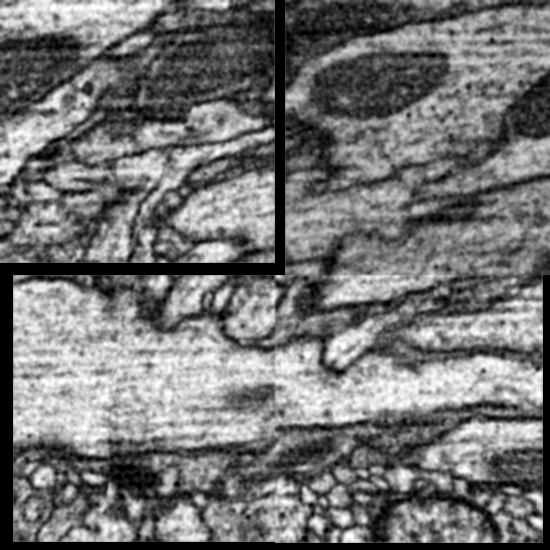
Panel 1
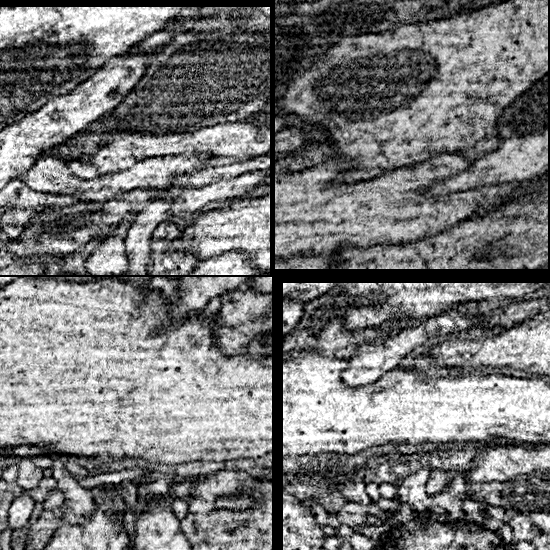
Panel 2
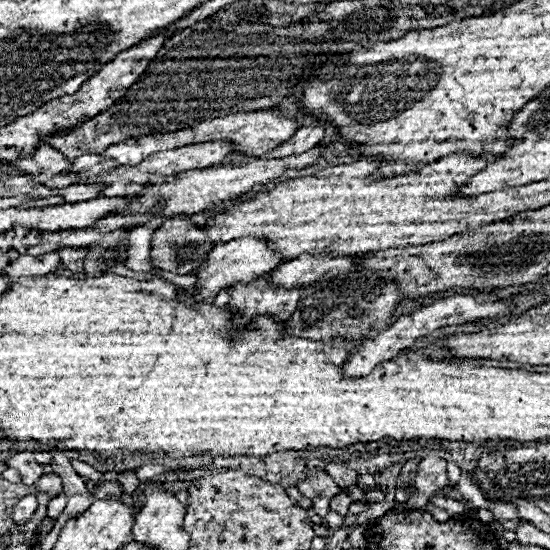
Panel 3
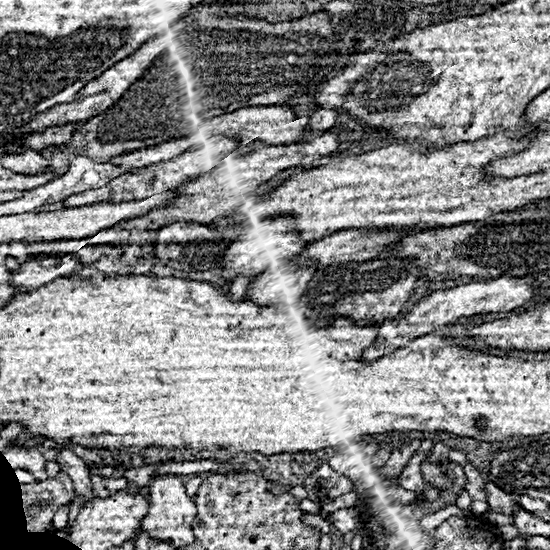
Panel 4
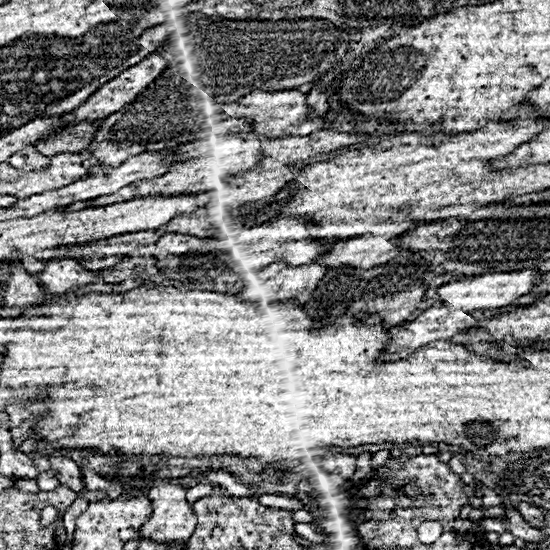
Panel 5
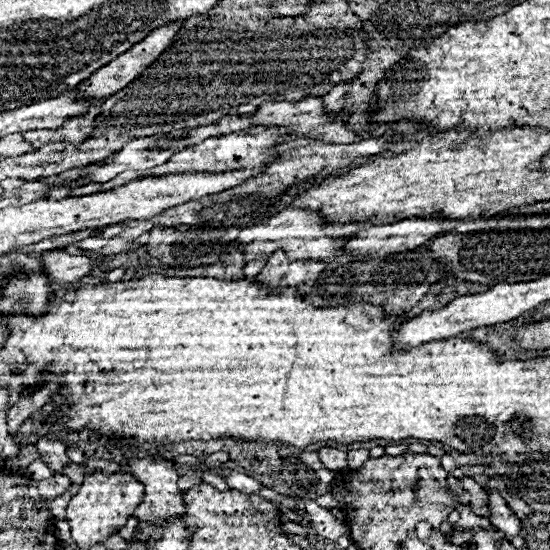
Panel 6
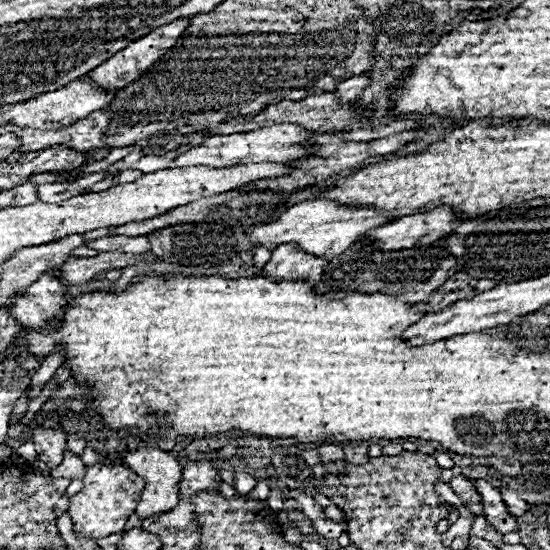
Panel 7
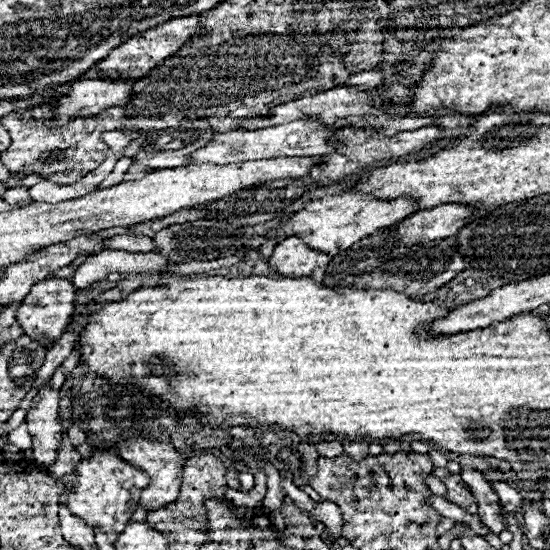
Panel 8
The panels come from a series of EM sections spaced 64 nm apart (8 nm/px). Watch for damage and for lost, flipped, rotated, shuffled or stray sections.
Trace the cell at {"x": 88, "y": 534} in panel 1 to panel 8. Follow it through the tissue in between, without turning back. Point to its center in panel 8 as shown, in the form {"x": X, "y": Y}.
{"x": 107, "y": 490}

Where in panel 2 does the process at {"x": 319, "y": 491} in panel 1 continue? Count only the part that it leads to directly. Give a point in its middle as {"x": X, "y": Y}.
{"x": 334, "y": 501}

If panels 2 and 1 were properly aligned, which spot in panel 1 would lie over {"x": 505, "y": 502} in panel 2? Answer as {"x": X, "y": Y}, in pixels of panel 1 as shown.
{"x": 492, "y": 479}

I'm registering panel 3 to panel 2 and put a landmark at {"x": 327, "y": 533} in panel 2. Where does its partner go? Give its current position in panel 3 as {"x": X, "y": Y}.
{"x": 319, "y": 526}

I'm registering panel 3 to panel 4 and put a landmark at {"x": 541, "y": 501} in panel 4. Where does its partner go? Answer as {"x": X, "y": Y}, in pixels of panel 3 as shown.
{"x": 535, "y": 510}

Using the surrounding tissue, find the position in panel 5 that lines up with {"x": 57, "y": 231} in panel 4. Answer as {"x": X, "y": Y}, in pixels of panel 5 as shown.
{"x": 71, "y": 234}

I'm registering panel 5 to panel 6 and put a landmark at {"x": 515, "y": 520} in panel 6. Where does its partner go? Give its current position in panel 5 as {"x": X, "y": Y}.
{"x": 521, "y": 521}

